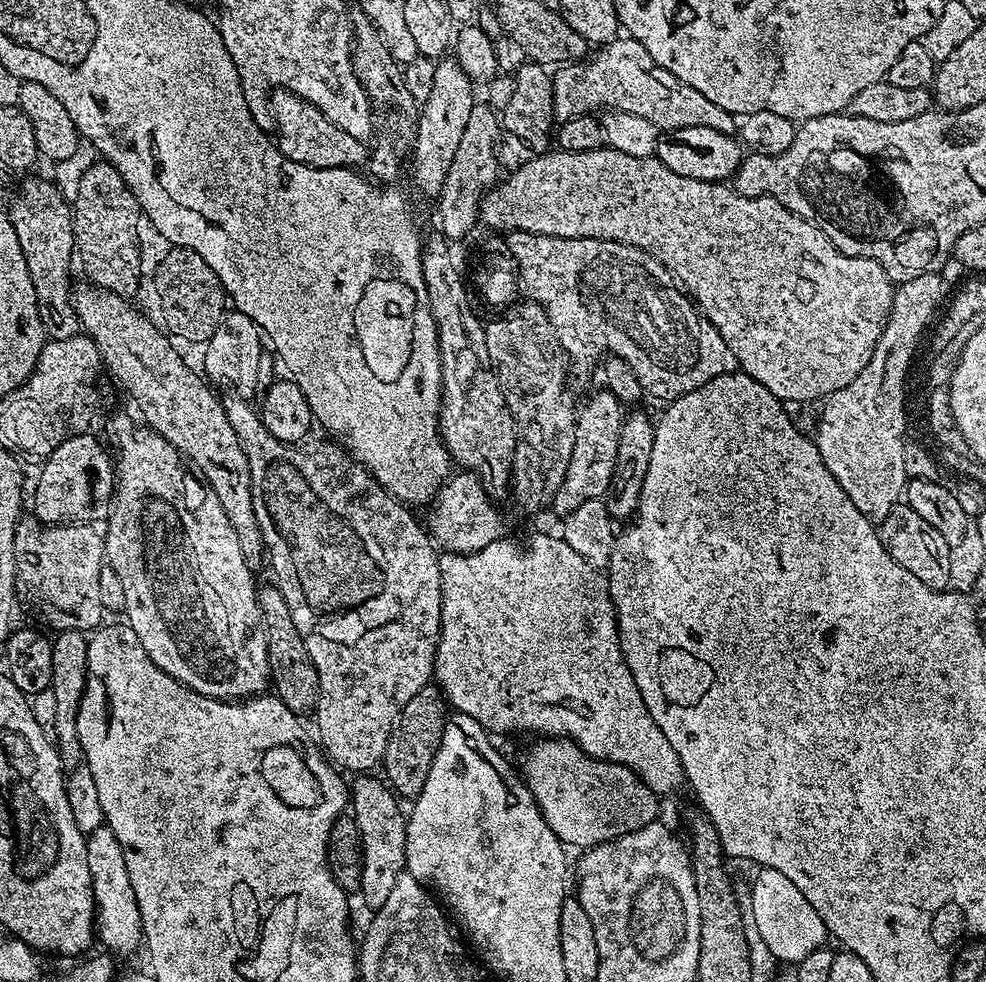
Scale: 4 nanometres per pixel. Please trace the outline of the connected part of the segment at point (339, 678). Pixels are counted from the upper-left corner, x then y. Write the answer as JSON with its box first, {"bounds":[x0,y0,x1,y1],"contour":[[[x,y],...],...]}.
{"bounds":[222,394,442,774],"contour":[[[239,394],[225,395],[222,400],[226,410],[226,418],[230,418],[230,426],[234,426],[234,434],[242,442],[242,448],[250,466],[252,497],[254,512],[258,514],[258,524],[262,530],[266,560],[272,563],[274,583],[280,589],[282,598],[286,598],[286,606],[294,614],[294,626],[298,626],[298,634],[302,634],[302,642],[306,642],[306,654],[310,654],[310,662],[314,662],[314,670],[318,670],[318,702],[314,719],[316,732],[320,735],[319,747],[325,757],[337,769],[351,774],[368,774],[372,768],[381,763],[386,754],[386,742],[390,738],[396,719],[402,714],[402,706],[418,694],[418,690],[429,687],[436,666],[436,643],[440,637],[440,615],[442,614],[442,574],[440,573],[440,556],[437,545],[426,531],[425,525],[412,517],[413,509],[401,504],[396,497],[389,494],[378,483],[372,473],[364,469],[364,465],[352,459],[339,444],[327,442],[307,452],[304,446],[287,444],[266,428],[261,420],[261,413],[248,405],[249,401]]]}

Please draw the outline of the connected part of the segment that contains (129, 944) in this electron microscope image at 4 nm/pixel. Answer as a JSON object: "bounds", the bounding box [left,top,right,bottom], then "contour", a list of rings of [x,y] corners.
{"bounds":[86,826,144,954],"contour":[[[107,826],[100,827],[86,836],[86,862],[90,865],[90,882],[96,899],[96,931],[98,940],[105,944],[107,951],[112,954],[116,952],[132,952],[141,947],[144,938],[144,927],[142,926],[142,914],[138,910],[138,898],[134,898],[134,886],[130,886],[130,873],[126,871],[126,854],[123,846],[114,838],[114,830]]]}

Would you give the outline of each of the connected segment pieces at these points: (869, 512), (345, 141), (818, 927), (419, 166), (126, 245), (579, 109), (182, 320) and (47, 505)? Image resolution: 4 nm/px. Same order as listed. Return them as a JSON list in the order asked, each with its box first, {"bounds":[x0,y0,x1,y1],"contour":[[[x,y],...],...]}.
[{"bounds":[814,272,945,522],"contour":[[[927,272],[918,274],[918,278],[910,278],[910,282],[895,285],[890,318],[878,338],[870,362],[866,362],[862,374],[858,374],[858,378],[854,378],[850,386],[842,386],[842,390],[832,393],[822,404],[824,409],[820,412],[820,425],[814,433],[820,461],[826,462],[826,470],[834,474],[836,486],[844,491],[844,496],[850,498],[850,502],[854,502],[854,506],[858,506],[858,510],[862,510],[862,514],[866,514],[866,518],[873,522],[884,520],[886,514],[890,514],[890,510],[901,503],[906,492],[909,478],[903,465],[903,448],[906,441],[904,431],[908,428],[908,371],[912,368],[916,347],[919,346],[928,323],[937,319],[945,303],[942,277],[940,272]]]},{"bounds":[270,90,370,170],"contour":[[[276,90],[273,91],[270,99],[272,101],[274,128],[275,131],[280,131],[278,147],[282,154],[286,154],[286,158],[290,158],[299,164],[314,166],[315,168],[355,168],[360,170],[367,165],[370,151],[369,145],[363,140],[354,138],[354,134],[346,134],[346,130],[334,126],[330,122],[330,118],[326,118],[326,114],[322,114],[322,110],[318,110],[301,96],[294,95],[293,92]]]},{"bounds":[752,869,829,966],"contour":[[[759,869],[758,876],[752,882],[752,902],[756,924],[762,939],[772,951],[779,963],[795,966],[806,954],[814,954],[814,950],[825,947],[829,939],[828,927],[818,918],[818,910],[802,898],[802,890],[781,874],[778,870]]]},{"bounds":[414,58,474,198],"contour":[[[455,58],[437,59],[435,88],[430,96],[419,105],[420,121],[414,131],[414,157],[416,156],[416,184],[432,198],[439,197],[442,182],[446,180],[446,170],[458,150],[458,142],[466,130],[466,118],[472,109],[474,97],[471,88],[473,80],[462,70]]]},{"bounds":[72,158,142,298],"contour":[[[103,158],[93,162],[81,178],[75,199],[72,205],[72,229],[76,239],[76,250],[78,253],[78,264],[84,267],[88,275],[89,285],[104,288],[125,298],[135,297],[135,292],[140,288],[140,220],[142,224],[142,213],[140,204],[134,198],[130,186],[118,174],[118,170]]]},{"bounds":[552,38,738,136],"contour":[[[617,38],[610,43],[597,47],[583,60],[574,60],[571,64],[559,65],[552,72],[554,86],[555,119],[563,122],[575,116],[587,116],[601,110],[638,114],[654,122],[664,132],[673,132],[686,126],[710,126],[727,136],[736,136],[738,120],[731,112],[722,110],[722,106],[710,102],[686,86],[670,70],[659,68],[646,54],[646,46],[631,38]]]},{"bounds":[156,247,226,346],"contour":[[[169,247],[167,251],[156,268],[156,296],[164,311],[163,327],[177,341],[189,340],[199,346],[207,345],[226,315],[226,293],[222,282],[218,274],[206,266],[202,254],[194,254],[194,250],[189,248]]]},{"bounds":[35,434,116,524],"contour":[[[92,434],[69,436],[62,446],[58,446],[39,465],[40,477],[36,480],[36,512],[35,519],[41,524],[86,524],[96,519],[111,505],[112,494],[116,487],[116,470],[114,456],[92,437]]]}]

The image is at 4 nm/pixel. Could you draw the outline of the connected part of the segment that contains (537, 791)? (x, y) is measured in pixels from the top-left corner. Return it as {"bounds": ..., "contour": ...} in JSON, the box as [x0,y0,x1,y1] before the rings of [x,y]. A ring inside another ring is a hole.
{"bounds":[522,738,661,850],"contour":[[[540,738],[535,742],[524,756],[522,779],[546,818],[546,826],[554,830],[561,844],[587,850],[603,840],[657,823],[661,801],[626,766],[586,756],[567,738]]]}

